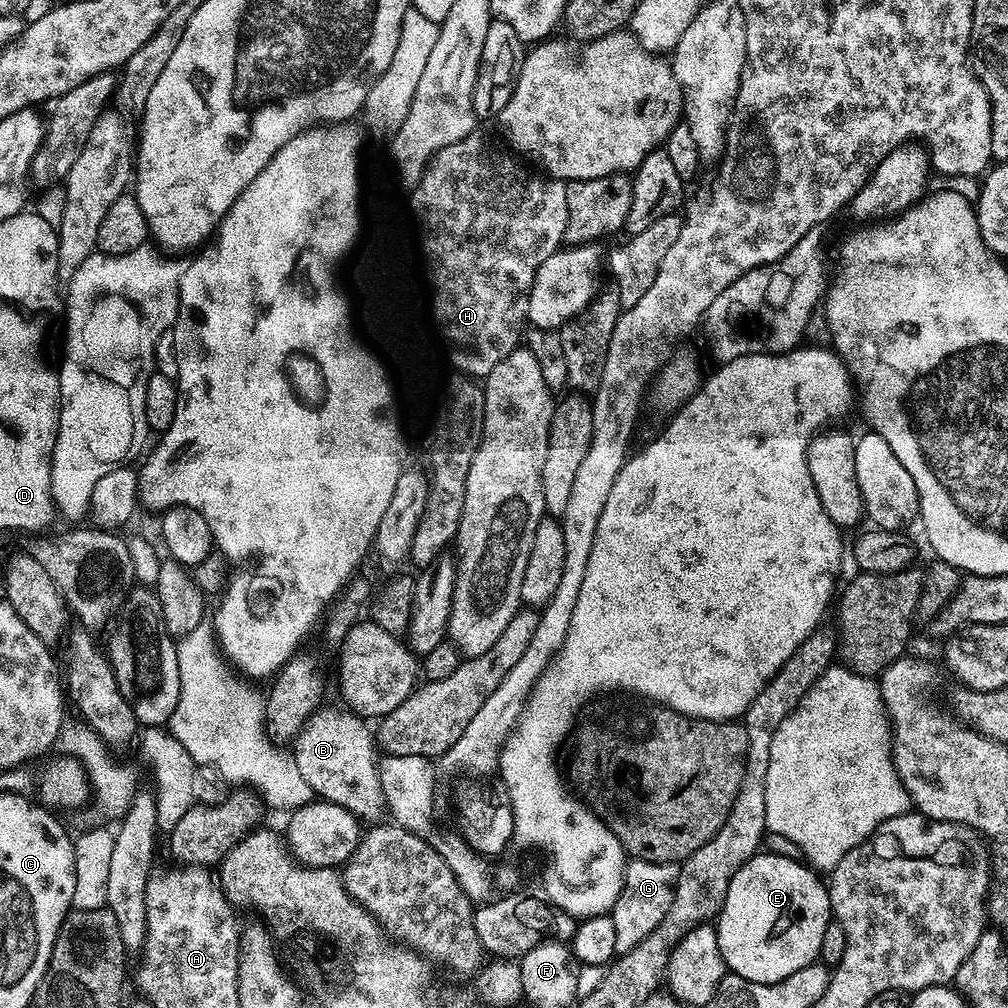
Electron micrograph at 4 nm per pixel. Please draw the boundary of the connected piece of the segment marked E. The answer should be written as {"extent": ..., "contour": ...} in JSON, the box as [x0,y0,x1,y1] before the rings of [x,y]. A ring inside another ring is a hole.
{"extent":[714,850,833,984],"contour":[[[764,850],[734,874],[714,927],[727,971],[750,982],[773,984],[820,960],[826,926],[833,923],[828,885],[807,863]]]}

